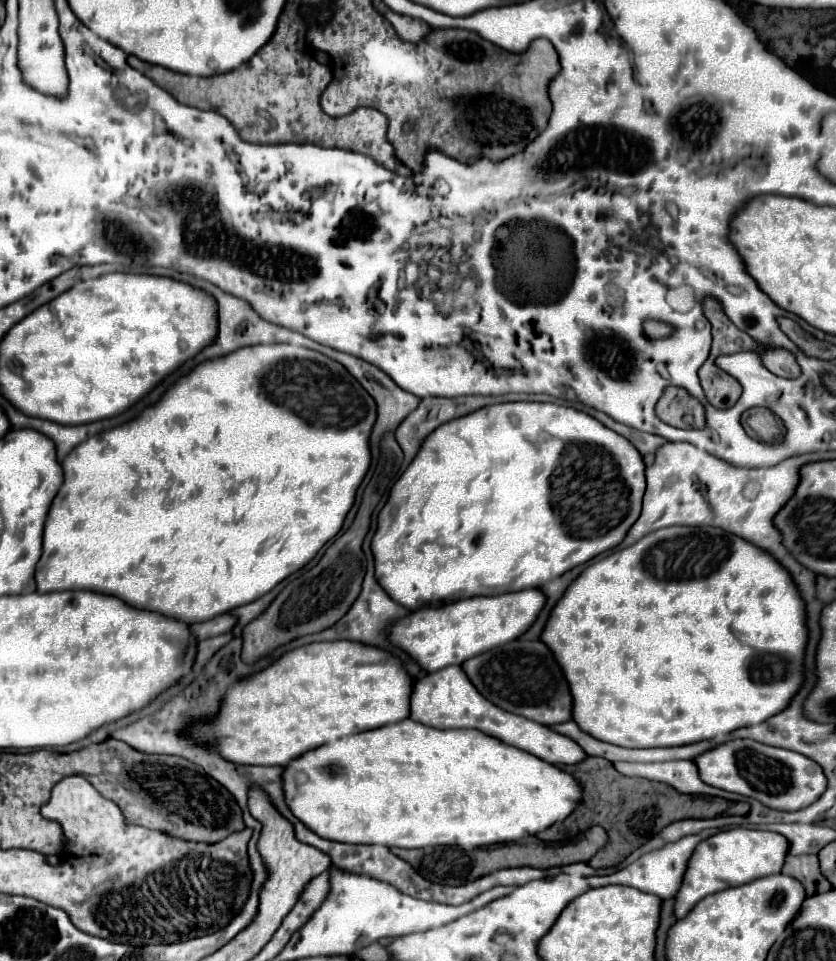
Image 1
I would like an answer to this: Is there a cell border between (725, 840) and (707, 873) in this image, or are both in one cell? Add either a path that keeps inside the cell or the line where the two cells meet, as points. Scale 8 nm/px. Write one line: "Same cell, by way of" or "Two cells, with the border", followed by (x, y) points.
Same cell, by way of (716, 869)

